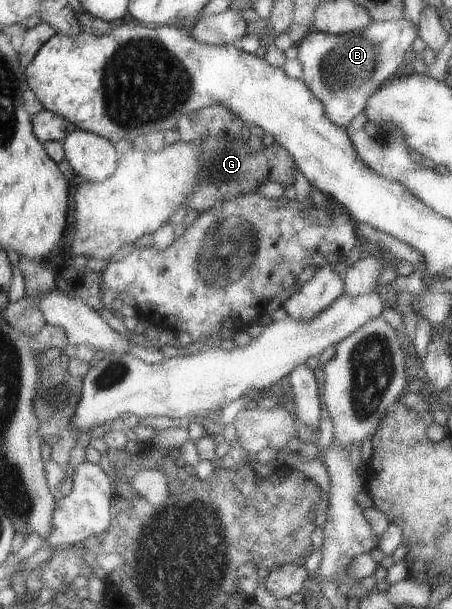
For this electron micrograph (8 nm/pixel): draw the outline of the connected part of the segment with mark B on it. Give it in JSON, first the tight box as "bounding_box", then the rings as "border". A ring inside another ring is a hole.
{"bounding_box":[296,19,419,129],"border":[[[408,19],[381,22],[374,20],[360,33],[337,36],[312,29],[296,44],[296,59],[302,63],[302,81],[325,105],[326,115],[338,126],[348,129],[352,119],[366,109],[370,95],[390,79],[410,56],[419,29]]]}

